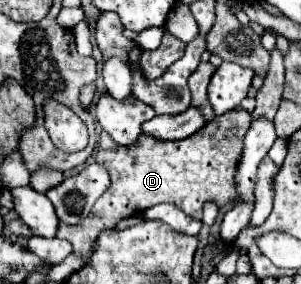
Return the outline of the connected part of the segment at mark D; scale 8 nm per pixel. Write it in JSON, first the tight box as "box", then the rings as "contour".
{"box":[58,109,250,255],"contour":[[[234,109],[234,111],[228,111],[226,115],[214,117],[208,125],[204,125],[196,135],[192,135],[188,139],[162,141],[162,139],[150,137],[150,135],[142,135],[138,139],[138,143],[130,145],[130,147],[118,145],[112,137],[108,137],[102,131],[100,141],[98,141],[98,151],[96,151],[96,163],[110,171],[112,187],[96,201],[92,213],[82,223],[78,223],[78,225],[60,223],[58,237],[68,239],[74,245],[74,253],[86,255],[90,251],[90,245],[98,237],[98,233],[102,233],[104,229],[114,229],[120,219],[140,215],[140,213],[144,213],[144,209],[148,209],[152,205],[174,203],[192,219],[202,219],[202,207],[208,201],[216,203],[218,207],[228,205],[230,201],[234,201],[234,169],[238,167],[238,157],[242,157],[242,141],[244,141],[248,125],[250,125],[250,113],[244,109]]]}

